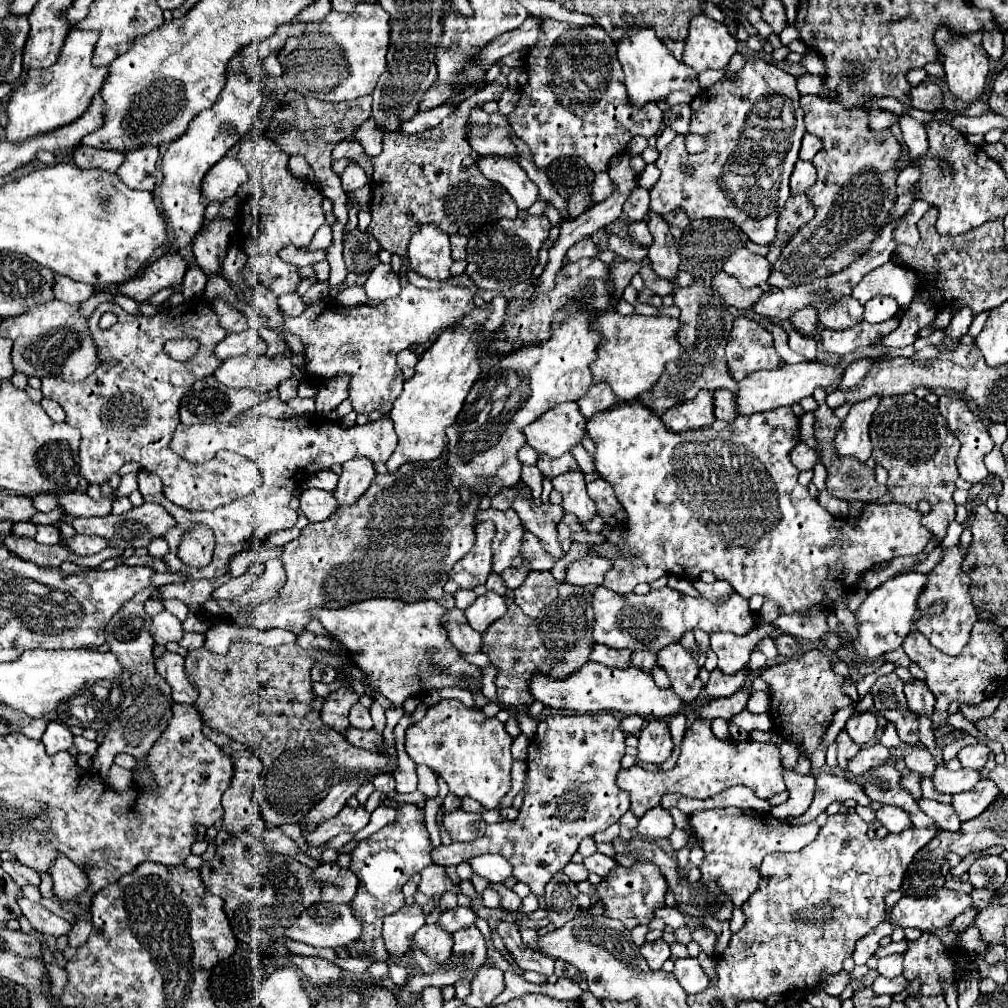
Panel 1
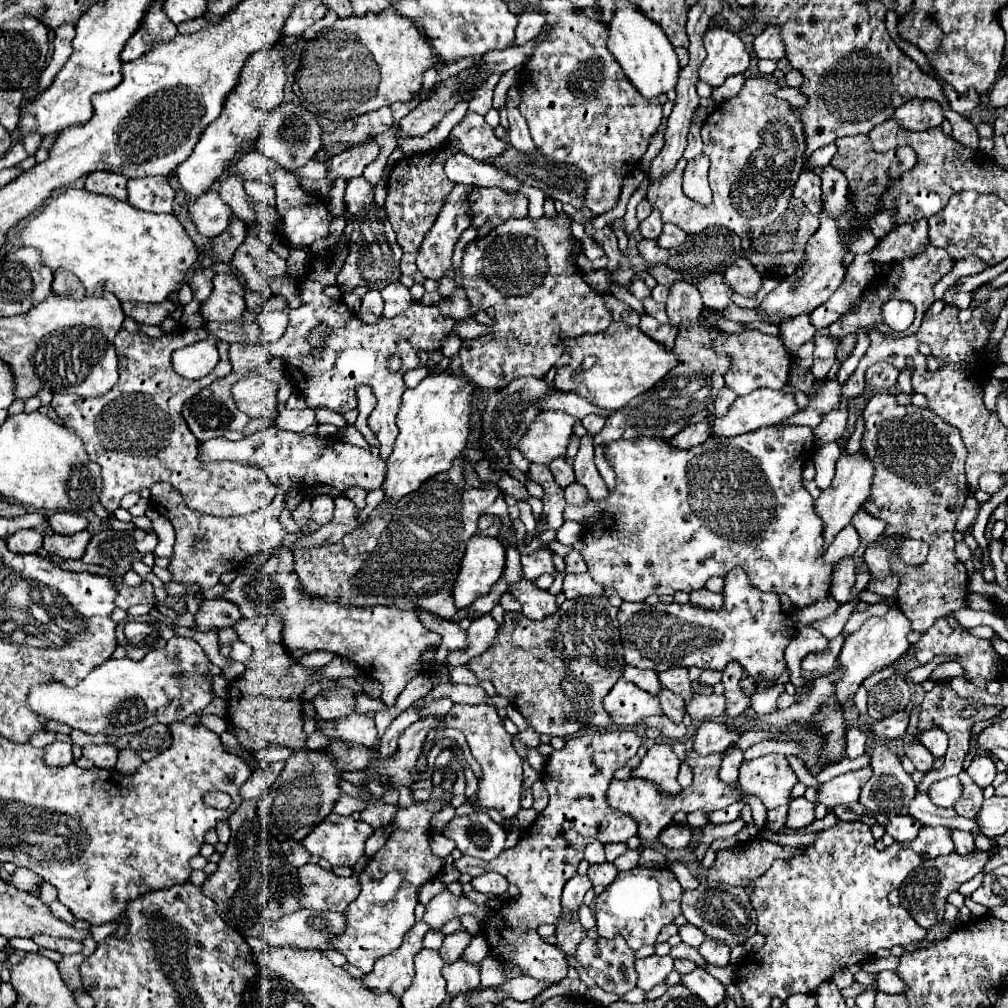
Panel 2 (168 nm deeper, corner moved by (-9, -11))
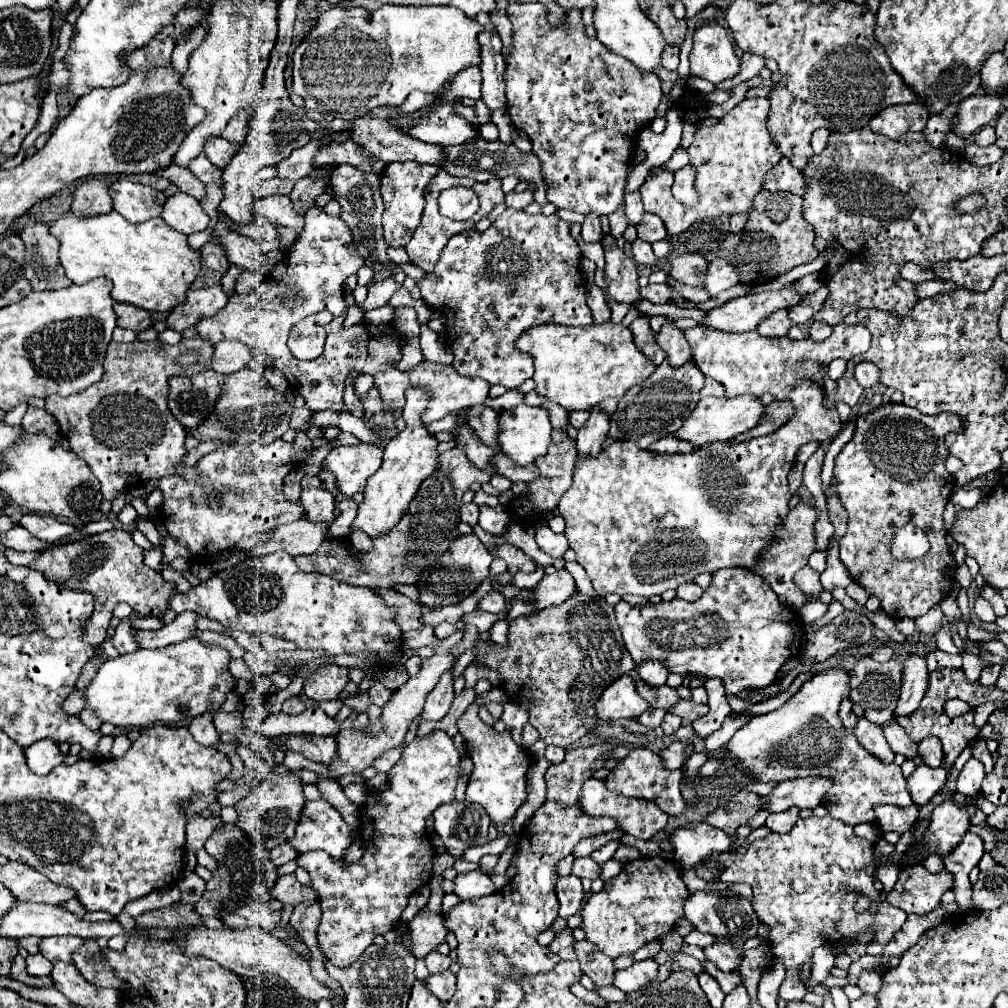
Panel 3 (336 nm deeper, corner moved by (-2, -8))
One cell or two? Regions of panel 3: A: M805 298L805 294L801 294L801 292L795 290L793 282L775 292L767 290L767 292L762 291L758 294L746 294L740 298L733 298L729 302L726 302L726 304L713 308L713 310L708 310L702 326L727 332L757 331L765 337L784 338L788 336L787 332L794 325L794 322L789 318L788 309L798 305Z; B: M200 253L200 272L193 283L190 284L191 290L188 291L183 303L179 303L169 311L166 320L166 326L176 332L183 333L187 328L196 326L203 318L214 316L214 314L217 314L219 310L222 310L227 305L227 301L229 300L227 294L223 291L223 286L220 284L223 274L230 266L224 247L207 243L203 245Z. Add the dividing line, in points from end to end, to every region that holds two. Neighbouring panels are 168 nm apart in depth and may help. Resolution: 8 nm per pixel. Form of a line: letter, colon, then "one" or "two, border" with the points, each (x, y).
A: two, border (787, 309), (777, 309), (765, 317), (758, 324), (757, 330)
B: two, border (219, 283), (205, 287), (191, 290)

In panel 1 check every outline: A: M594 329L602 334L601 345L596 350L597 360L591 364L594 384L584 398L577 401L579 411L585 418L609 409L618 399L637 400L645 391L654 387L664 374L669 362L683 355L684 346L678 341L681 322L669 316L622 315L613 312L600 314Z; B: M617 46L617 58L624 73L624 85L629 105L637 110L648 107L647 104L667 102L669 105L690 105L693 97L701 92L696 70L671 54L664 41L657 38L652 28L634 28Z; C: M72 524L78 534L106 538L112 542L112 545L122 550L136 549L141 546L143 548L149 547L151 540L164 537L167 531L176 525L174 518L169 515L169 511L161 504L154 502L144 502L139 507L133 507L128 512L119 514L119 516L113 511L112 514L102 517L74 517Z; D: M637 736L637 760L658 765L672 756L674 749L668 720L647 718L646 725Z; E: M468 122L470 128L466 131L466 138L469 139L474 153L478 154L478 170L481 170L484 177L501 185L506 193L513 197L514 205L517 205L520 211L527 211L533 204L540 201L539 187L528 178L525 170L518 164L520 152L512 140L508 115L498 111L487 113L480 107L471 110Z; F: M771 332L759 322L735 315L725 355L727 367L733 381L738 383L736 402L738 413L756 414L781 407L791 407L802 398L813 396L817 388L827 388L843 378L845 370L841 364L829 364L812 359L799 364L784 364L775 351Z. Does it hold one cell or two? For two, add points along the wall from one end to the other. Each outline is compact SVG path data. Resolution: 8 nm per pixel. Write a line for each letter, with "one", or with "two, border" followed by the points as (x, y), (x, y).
A: two, border (594, 383), (596, 381), (605, 381), (617, 399)
B: two, border (692, 97), (688, 92), (676, 90), (665, 99), (666, 101)
C: one
D: one
E: two, border (478, 155), (499, 155), (501, 157), (514, 158), (517, 161)
F: two, border (780, 366), (774, 369), (755, 370), (738, 383)

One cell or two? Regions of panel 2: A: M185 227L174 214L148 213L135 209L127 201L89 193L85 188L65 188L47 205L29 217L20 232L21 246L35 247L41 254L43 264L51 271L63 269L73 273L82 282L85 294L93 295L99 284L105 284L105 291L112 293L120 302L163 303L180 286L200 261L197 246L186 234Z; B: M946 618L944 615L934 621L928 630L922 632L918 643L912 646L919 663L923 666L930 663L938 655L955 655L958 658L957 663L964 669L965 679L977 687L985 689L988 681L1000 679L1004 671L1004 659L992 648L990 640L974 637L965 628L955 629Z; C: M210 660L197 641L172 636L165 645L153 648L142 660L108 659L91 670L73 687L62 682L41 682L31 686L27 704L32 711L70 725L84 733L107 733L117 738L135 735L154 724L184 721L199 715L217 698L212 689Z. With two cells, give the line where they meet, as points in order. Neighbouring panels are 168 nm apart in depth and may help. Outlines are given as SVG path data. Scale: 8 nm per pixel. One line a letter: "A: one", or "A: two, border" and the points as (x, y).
A: one
B: one
C: one

